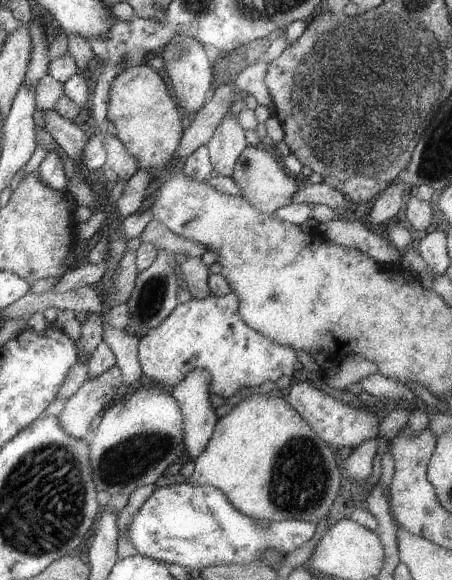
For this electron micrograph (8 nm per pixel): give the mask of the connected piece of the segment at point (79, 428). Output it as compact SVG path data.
M117 365L110 366L98 377L91 377L67 400L58 414L58 423L68 435L82 439L94 416L101 415L110 406L113 394L121 386L121 373Z

